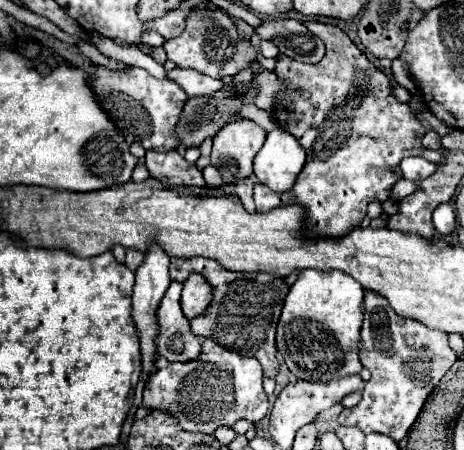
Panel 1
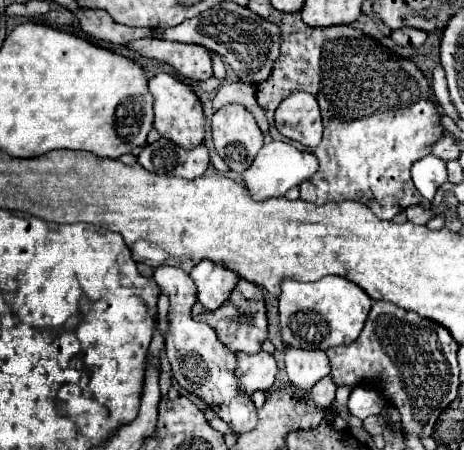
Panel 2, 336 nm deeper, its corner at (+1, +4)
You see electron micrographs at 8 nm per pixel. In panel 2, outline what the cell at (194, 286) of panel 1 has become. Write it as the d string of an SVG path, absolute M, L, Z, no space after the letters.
M211 261L197 263L189 275L197 287L197 301L207 311L215 311L219 305L223 305L239 279L233 271L227 271Z

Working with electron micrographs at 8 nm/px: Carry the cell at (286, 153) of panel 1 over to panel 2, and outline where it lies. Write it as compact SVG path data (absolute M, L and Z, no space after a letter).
M271 141L271 143L265 143L261 147L261 151L255 157L255 161L251 163L251 167L241 177L243 177L243 183L247 185L247 189L251 191L253 199L267 199L267 197L285 195L289 189L293 189L299 183L311 179L311 175L315 171L317 171L317 159L315 159L313 153L299 151L291 143Z

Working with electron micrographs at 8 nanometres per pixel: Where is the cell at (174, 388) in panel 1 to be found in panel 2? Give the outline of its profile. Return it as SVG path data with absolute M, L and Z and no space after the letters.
M261 351L255 355L247 353L235 353L237 367L235 377L239 379L239 393L253 395L255 391L269 391L275 383L277 375L277 363L275 357Z

